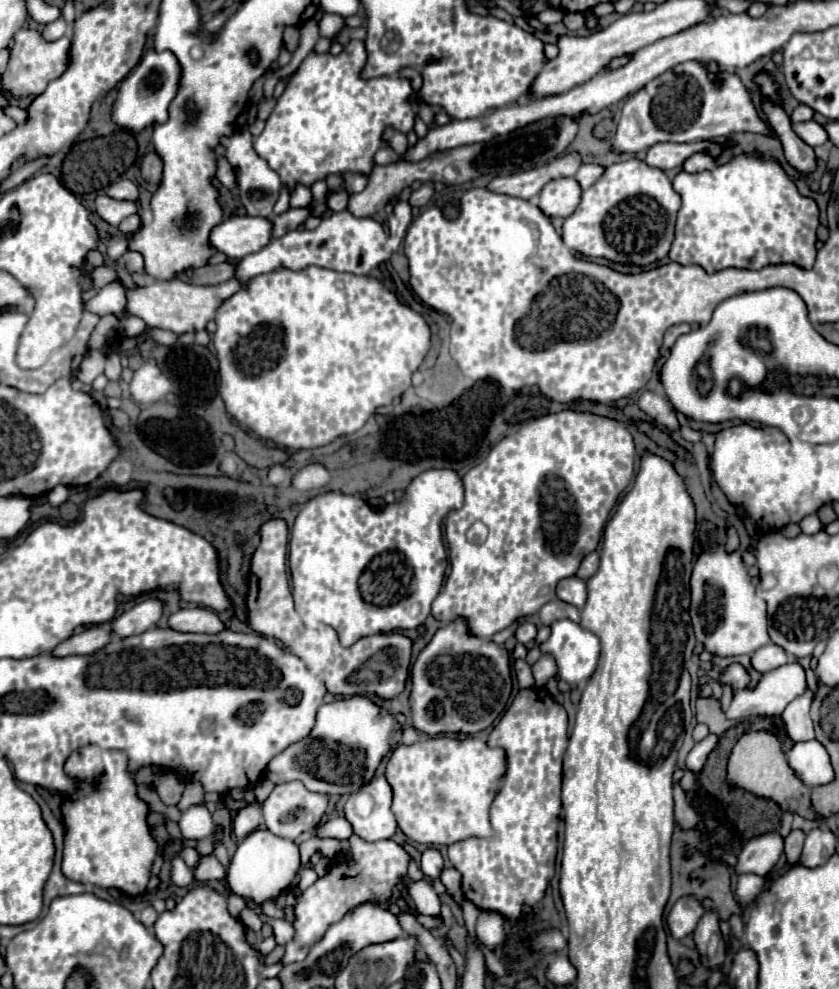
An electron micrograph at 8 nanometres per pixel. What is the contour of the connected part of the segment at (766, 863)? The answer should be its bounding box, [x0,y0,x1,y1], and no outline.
[733,833,783,875]

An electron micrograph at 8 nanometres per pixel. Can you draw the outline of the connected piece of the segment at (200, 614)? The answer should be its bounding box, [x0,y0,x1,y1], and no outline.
[169,607,225,633]

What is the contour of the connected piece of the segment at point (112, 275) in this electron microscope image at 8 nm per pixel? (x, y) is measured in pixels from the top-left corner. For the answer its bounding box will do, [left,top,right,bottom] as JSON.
[91,265,119,287]

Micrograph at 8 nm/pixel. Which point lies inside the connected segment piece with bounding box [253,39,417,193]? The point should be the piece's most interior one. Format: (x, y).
(327, 112)

